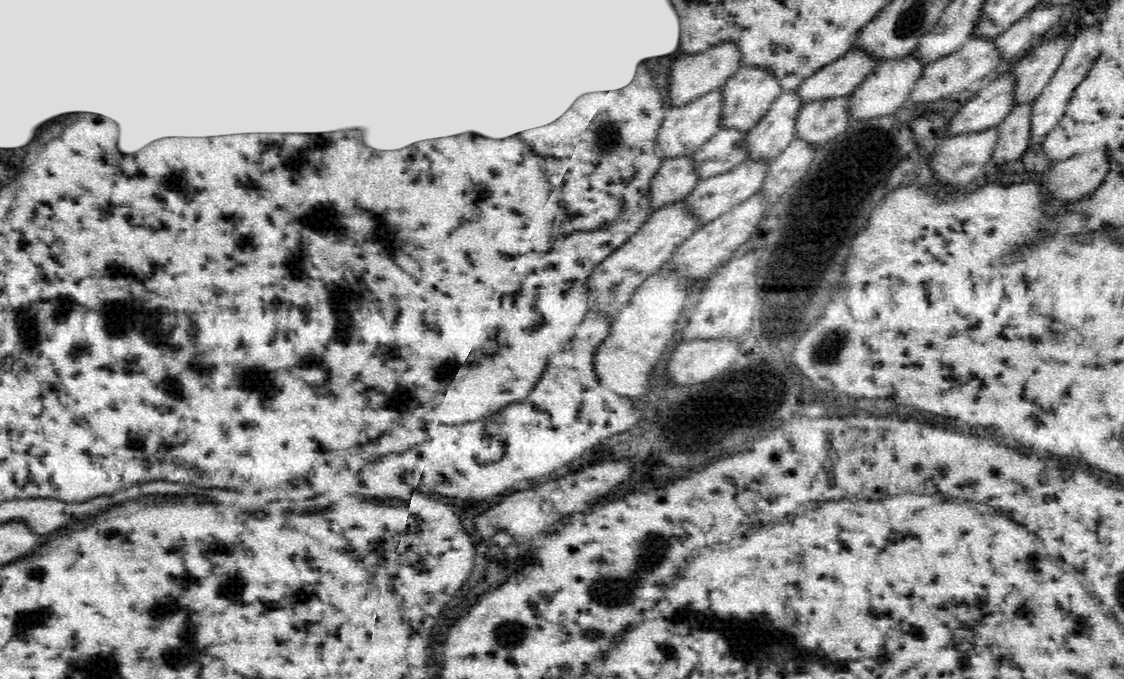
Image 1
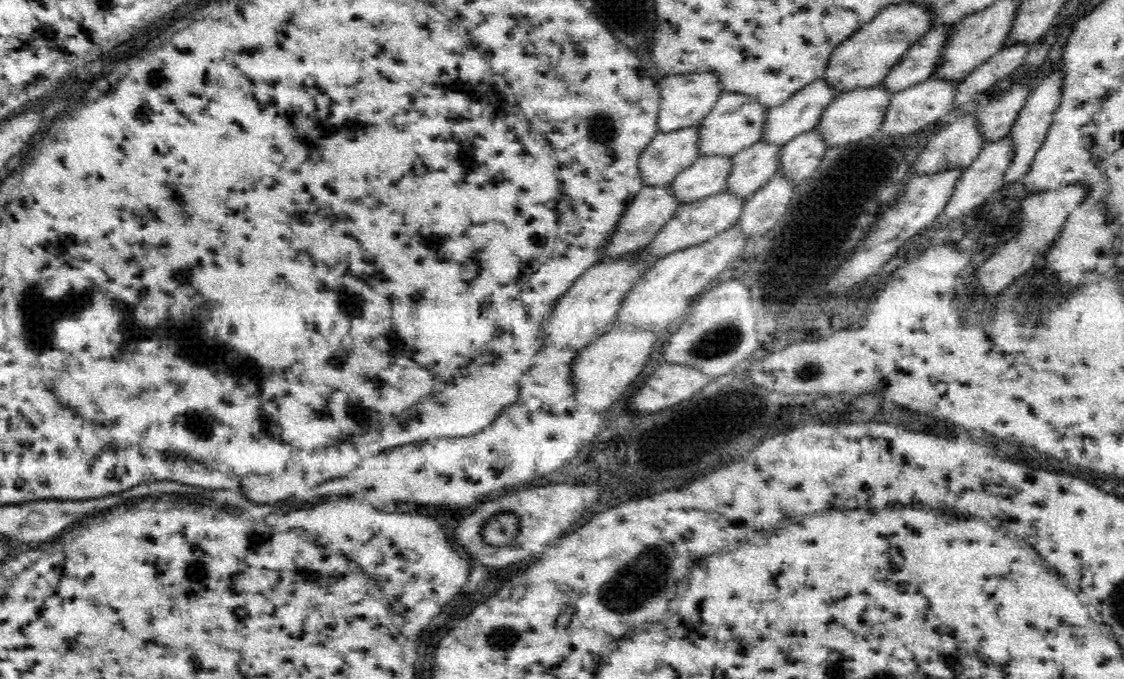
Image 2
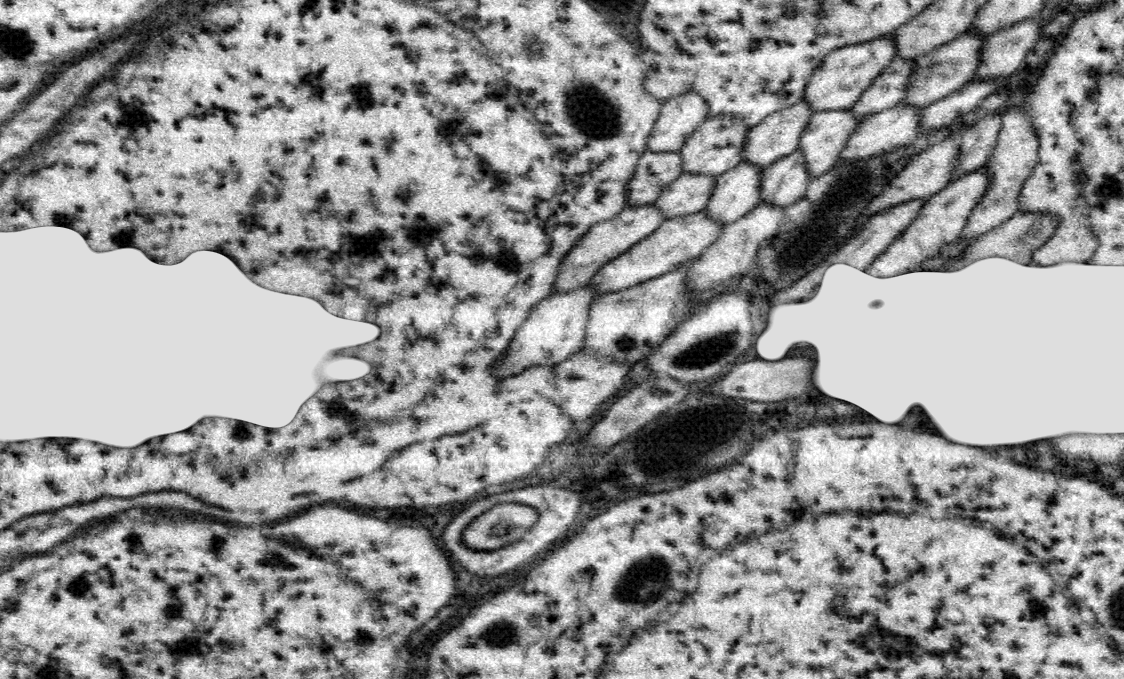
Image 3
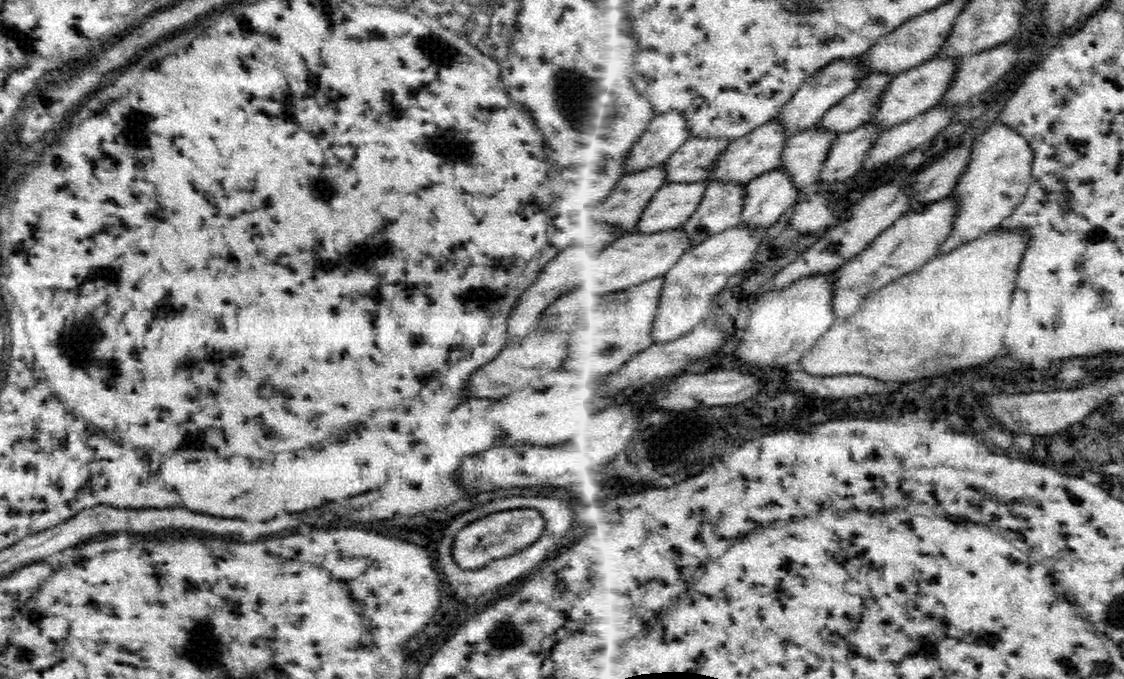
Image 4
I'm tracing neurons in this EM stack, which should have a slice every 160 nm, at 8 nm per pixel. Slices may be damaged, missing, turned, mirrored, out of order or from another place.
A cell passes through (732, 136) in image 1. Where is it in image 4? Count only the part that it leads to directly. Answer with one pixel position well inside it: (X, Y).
(673, 206)

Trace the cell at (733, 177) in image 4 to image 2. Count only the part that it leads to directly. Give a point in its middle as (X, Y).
(800, 114)

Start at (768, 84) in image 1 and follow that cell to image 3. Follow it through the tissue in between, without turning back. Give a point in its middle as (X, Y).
(717, 146)

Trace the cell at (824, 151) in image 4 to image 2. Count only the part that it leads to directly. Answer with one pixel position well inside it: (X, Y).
(860, 113)

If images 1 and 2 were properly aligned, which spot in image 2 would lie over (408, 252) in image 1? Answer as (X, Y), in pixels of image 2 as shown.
(411, 244)

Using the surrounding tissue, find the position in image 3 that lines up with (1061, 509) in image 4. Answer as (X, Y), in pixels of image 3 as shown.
(1061, 514)

